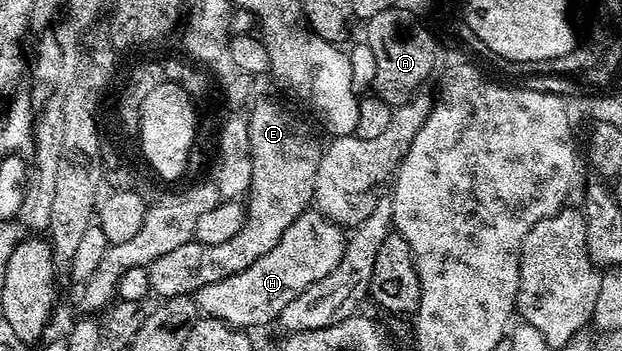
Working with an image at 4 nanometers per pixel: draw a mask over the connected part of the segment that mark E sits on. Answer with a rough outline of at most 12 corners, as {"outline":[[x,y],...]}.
{"outline":[[253,102],[242,229],[150,264],[151,294],[242,273],[313,206],[321,148],[282,104]]}

